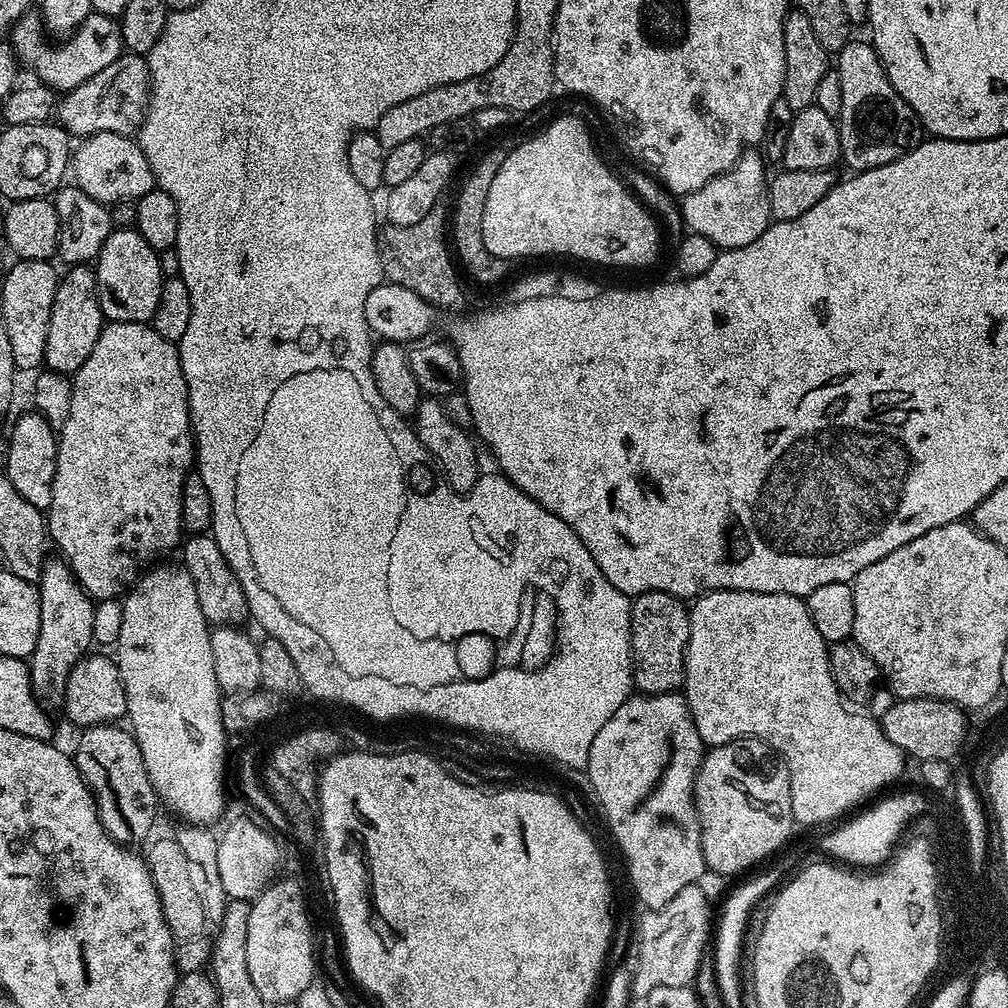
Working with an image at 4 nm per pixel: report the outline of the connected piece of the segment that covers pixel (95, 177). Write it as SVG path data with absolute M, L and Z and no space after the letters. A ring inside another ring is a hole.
M99 132L85 136L75 145L74 155L70 160L70 176L75 187L80 188L90 198L106 205L117 204L123 200L139 200L156 187L156 175L146 162L146 154L131 135Z

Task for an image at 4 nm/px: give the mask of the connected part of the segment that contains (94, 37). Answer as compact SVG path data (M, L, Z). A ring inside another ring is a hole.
M94 11L63 42L49 42L46 39L46 29L41 17L36 14L25 14L16 21L10 29L10 39L17 61L23 67L25 64L26 67L32 68L33 74L36 75L33 77L39 83L48 85L60 94L82 86L86 78L94 78L98 70L106 70L106 66L110 66L110 62L117 60L125 51L119 23L113 17Z

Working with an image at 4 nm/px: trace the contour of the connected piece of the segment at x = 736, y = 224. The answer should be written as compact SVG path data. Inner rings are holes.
M746 150L729 172L714 177L706 182L706 186L694 190L679 201L683 223L691 231L710 238L717 249L750 246L754 238L758 238L768 229L772 220L768 201L770 172L767 170L769 171L766 161L759 151Z

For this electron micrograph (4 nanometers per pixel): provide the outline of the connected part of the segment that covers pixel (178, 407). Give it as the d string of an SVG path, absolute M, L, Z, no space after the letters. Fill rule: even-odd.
M108 322L105 323L104 329L100 331L98 342L94 342L94 350L90 350L90 358L86 358L86 362L82 362L82 366L71 377L72 381L72 397L70 398L70 418L66 418L66 422L58 430L58 443L56 445L56 469L54 470L54 490L52 491L52 501L46 510L46 523L48 525L48 535L54 548L57 548L59 555L63 557L72 573L76 575L76 580L87 590L93 601L115 600L123 597L125 593L131 589L132 585L140 579L145 570L151 569L157 562L163 561L164 556L172 547L179 545L182 540L182 486L186 482L189 472L193 471L194 461L196 458L196 442L192 434L192 419L190 418L190 410L188 409L188 387L186 386L186 378L182 374L182 362L180 361L180 349L175 343L166 338L162 338L162 334L158 334L158 330L154 330L151 323L135 324L134 322Z

